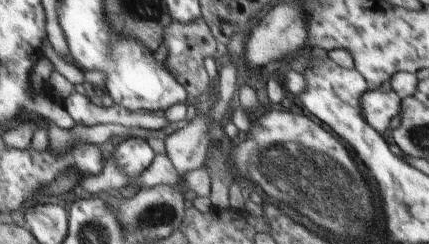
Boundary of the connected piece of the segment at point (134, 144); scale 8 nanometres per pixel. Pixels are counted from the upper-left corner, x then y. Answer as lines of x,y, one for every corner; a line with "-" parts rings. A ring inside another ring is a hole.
128,137
116,144
113,158
123,174
135,178
143,174
154,164
155,152
146,140
140,137

